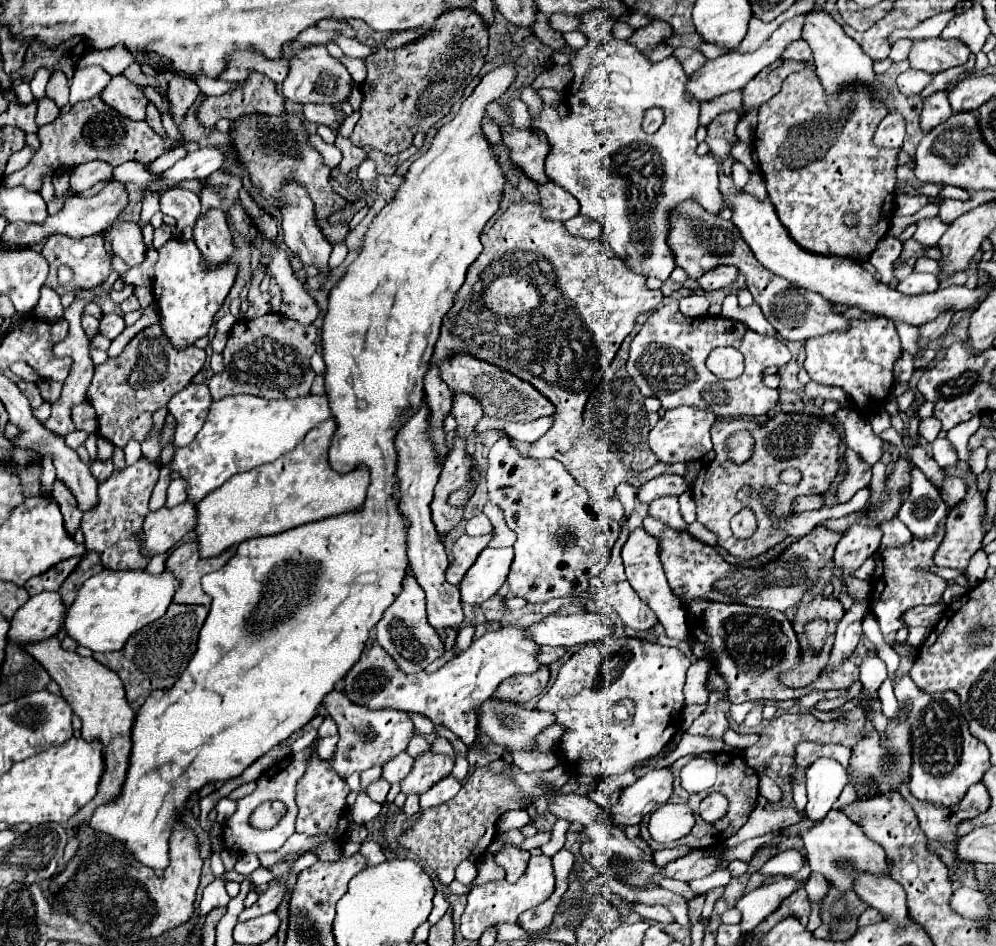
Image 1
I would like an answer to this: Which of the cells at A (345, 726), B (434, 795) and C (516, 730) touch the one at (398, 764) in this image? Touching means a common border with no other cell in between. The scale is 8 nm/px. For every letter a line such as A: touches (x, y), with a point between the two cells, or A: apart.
A: touches (393, 757)
B: apart
C: apart

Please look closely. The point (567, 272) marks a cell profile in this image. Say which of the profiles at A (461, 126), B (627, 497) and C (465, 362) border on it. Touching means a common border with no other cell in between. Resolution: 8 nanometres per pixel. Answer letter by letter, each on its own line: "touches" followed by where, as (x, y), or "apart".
A: touches (457, 292)
B: touches (626, 481)
C: touches (507, 371)

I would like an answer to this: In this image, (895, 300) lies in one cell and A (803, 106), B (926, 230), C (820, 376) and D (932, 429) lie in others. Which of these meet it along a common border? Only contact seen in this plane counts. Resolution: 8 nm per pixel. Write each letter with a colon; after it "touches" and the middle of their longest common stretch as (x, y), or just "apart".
A: touches (806, 247)
B: apart
C: touches (884, 316)
D: apart

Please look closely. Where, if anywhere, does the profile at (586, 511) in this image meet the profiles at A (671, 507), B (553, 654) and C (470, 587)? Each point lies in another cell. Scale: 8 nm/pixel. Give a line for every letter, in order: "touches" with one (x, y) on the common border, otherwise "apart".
A: apart
B: apart
C: touches (511, 562)

